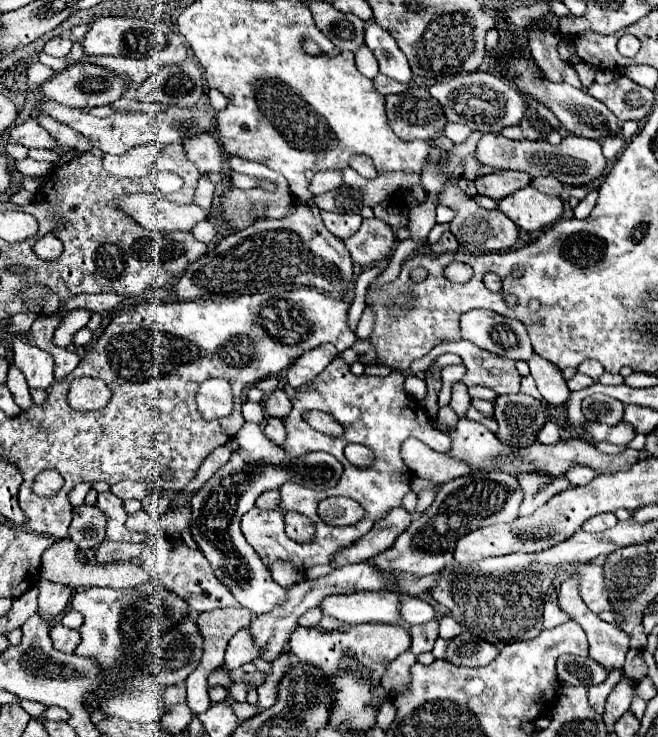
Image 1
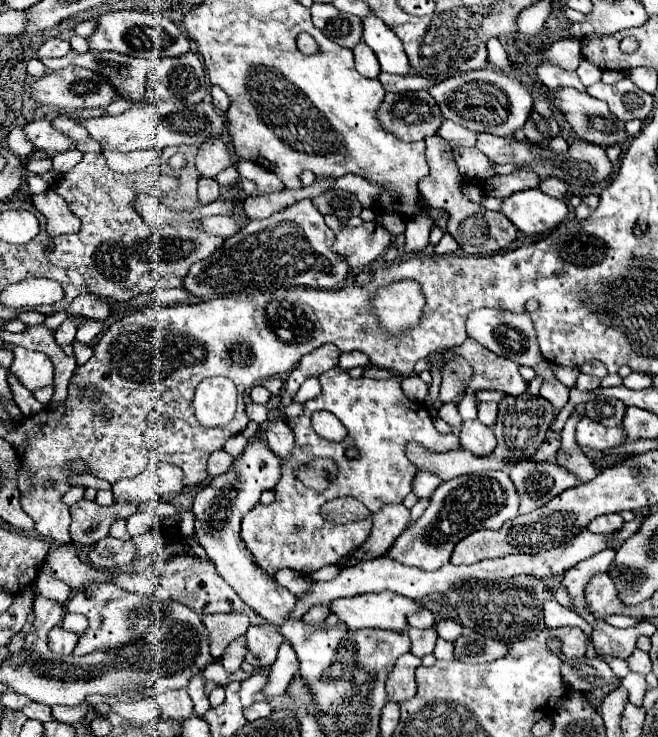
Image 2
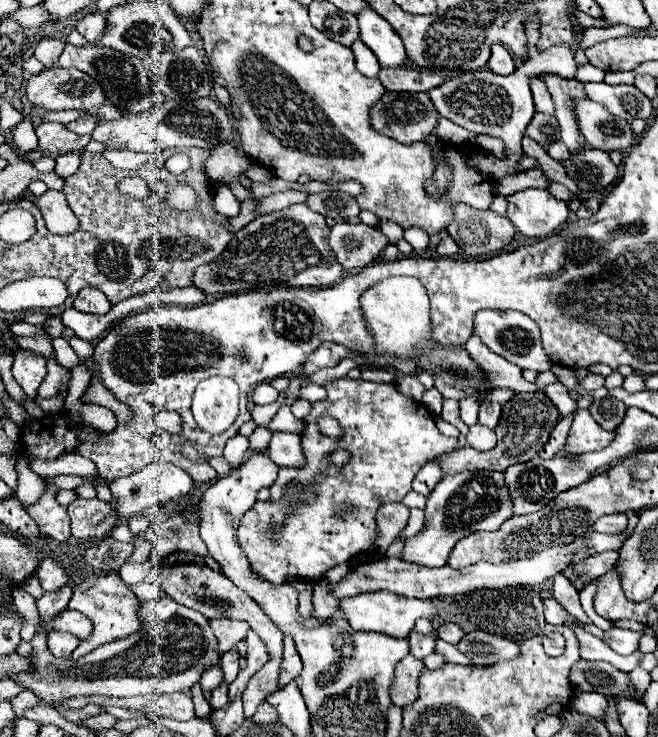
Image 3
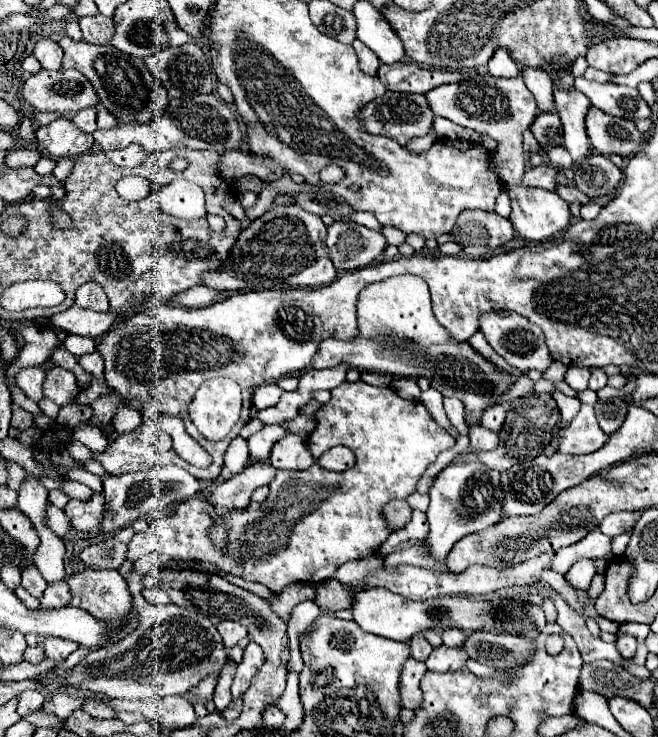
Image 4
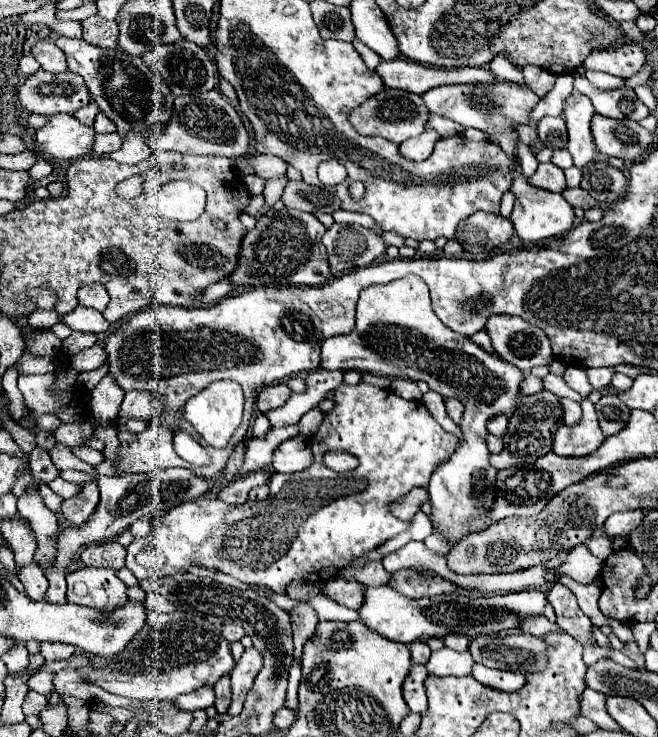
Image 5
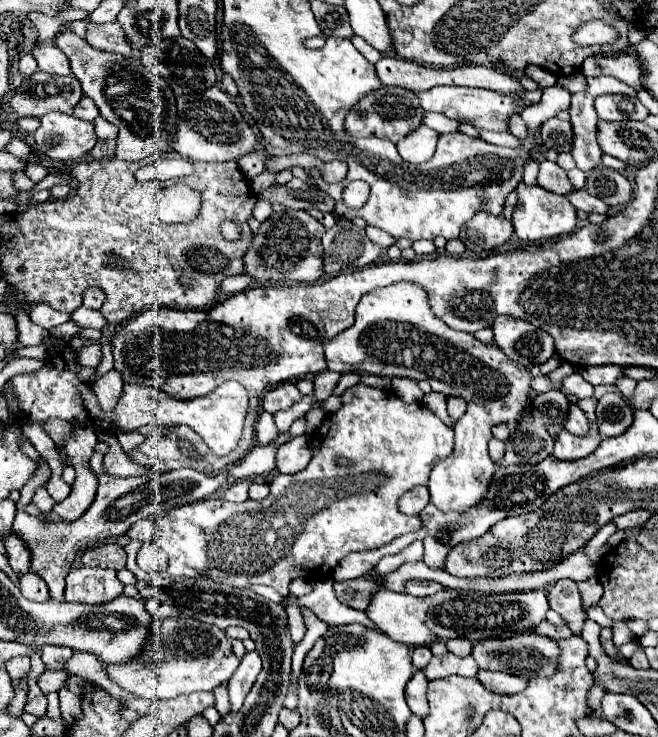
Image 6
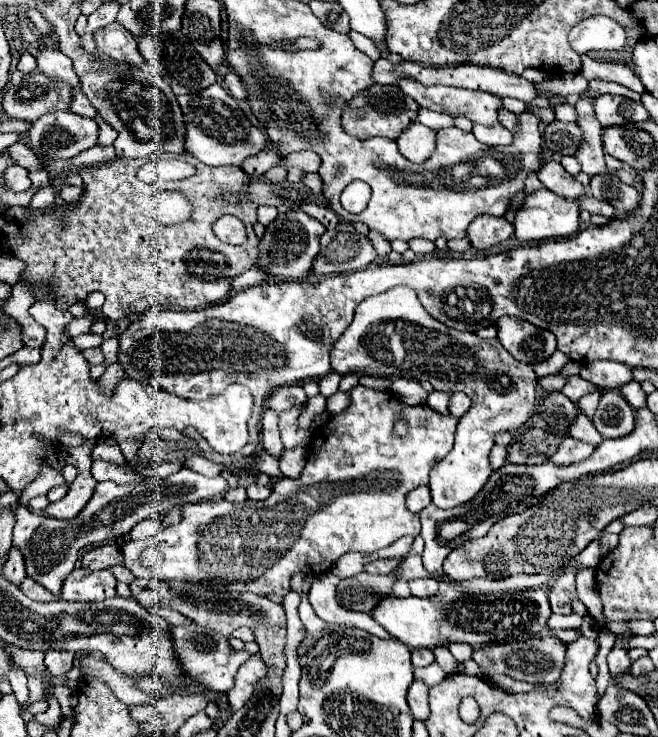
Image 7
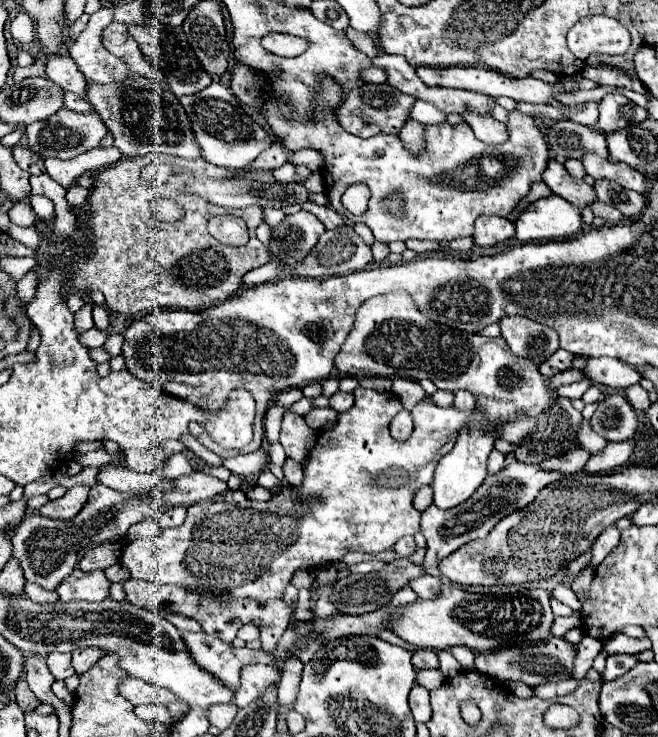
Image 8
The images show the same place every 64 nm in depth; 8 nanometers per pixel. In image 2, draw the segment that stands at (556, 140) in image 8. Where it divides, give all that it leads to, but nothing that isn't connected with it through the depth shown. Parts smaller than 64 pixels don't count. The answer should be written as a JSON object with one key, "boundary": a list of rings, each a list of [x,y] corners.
{"boundary":[[[538,112],[530,114],[530,118],[526,120],[522,130],[526,134],[526,140],[534,142],[534,144],[546,144],[550,138],[560,134],[560,128],[558,128],[556,120],[554,118],[544,118]]]}

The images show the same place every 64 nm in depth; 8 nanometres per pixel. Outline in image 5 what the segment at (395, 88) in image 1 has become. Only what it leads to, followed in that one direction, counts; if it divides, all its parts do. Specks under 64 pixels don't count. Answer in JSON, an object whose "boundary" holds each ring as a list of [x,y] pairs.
{"boundary":[[[396,58],[392,62],[382,60],[376,68],[386,88],[396,88],[404,92],[424,94],[430,88],[444,84],[478,84],[478,82],[498,82],[488,68],[456,68],[440,70],[410,62],[406,58]]]}

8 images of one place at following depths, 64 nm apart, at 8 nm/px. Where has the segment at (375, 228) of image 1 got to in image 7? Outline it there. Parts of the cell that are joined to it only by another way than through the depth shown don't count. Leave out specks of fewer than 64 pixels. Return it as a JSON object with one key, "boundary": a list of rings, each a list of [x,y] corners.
{"boundary":[[[340,220],[336,228],[326,230],[320,244],[322,250],[314,260],[314,274],[322,276],[338,276],[352,270],[364,270],[378,258],[370,240],[344,220]]]}

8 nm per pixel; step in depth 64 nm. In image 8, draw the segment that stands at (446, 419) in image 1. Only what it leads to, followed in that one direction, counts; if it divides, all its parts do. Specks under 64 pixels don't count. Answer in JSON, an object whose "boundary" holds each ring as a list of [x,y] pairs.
{"boundary":[[[458,390],[454,396],[454,408],[456,410],[472,410],[476,406],[476,398],[470,392]]]}

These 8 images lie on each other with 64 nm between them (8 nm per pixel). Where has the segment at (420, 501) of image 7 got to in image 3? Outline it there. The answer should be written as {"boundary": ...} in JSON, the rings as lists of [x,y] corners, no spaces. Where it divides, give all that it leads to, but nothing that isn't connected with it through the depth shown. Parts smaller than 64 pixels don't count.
{"boundary":[[[388,502],[388,504],[382,504],[378,514],[376,514],[376,526],[378,526],[378,536],[372,544],[372,548],[368,550],[368,554],[380,554],[384,556],[386,554],[386,548],[394,542],[394,538],[400,536],[400,532],[406,528],[406,522],[408,522],[408,516],[410,516],[410,510],[400,504],[400,502]]]}

